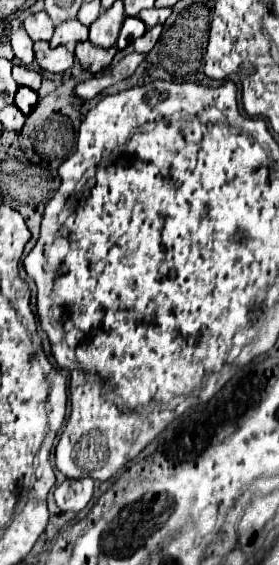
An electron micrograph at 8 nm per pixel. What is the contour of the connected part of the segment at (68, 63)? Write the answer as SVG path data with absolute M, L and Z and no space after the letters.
M35 42L35 60L47 72L65 72L73 66L75 56L65 46L51 48L49 42Z

